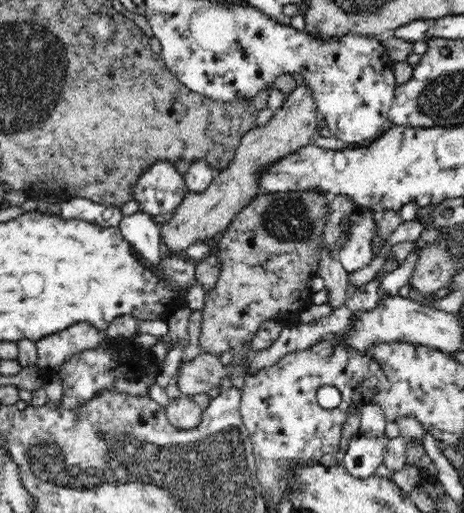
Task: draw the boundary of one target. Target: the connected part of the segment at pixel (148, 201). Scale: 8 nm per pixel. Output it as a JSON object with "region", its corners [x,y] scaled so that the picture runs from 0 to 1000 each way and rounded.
{"region":[[[362,312],[334,314],[295,349],[287,388],[328,423],[371,417],[405,374],[399,343]]]}

